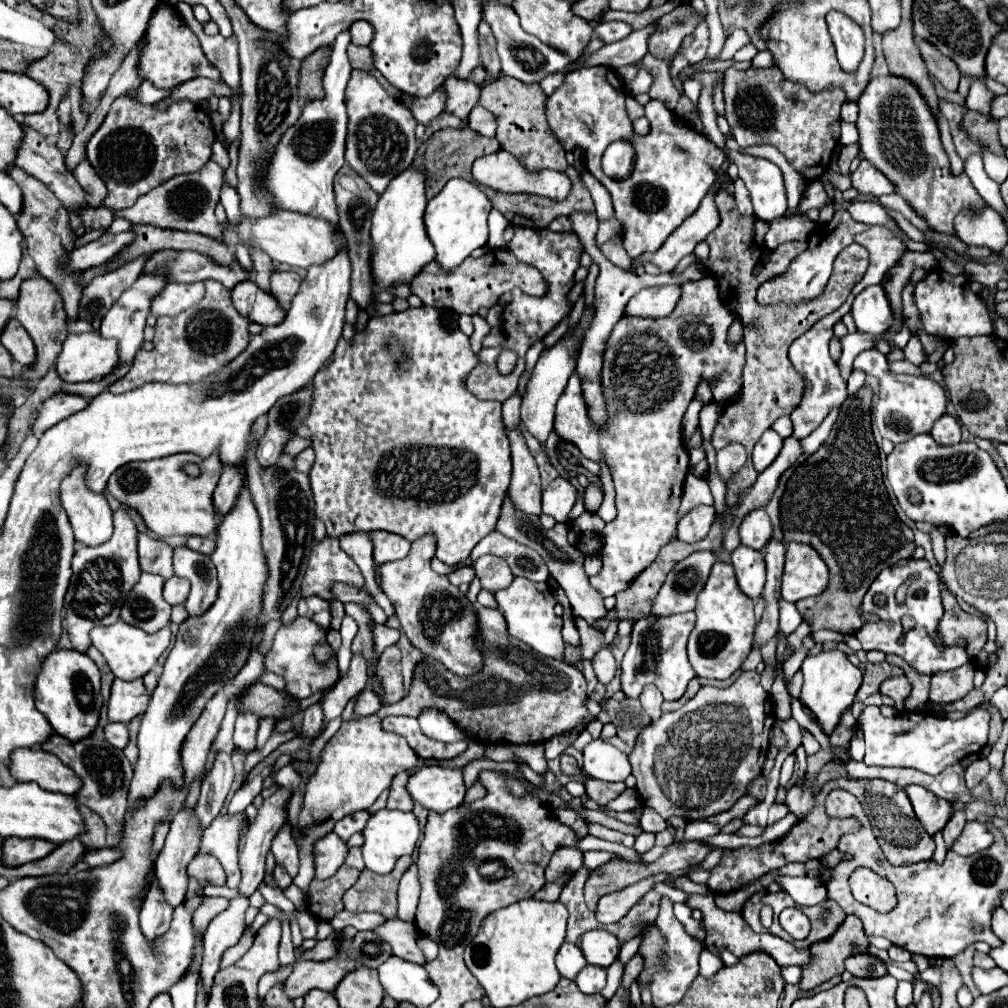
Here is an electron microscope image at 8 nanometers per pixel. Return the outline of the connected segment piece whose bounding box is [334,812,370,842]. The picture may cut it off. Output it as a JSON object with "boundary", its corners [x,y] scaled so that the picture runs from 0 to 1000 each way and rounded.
{"boundary":[[[351,806],[351,808],[343,810],[341,813],[335,813],[335,817],[331,819],[331,825],[343,835],[349,827],[353,827],[353,825],[357,825],[361,821],[365,810],[367,810],[365,806]]]}

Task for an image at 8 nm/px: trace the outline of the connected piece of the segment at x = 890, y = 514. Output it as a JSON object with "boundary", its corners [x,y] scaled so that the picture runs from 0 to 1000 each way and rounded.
{"boundary":[[[855,383],[839,395],[823,433],[806,452],[790,462],[774,496],[778,538],[806,542],[823,565],[823,579],[815,589],[790,597],[804,625],[851,625],[855,619],[851,599],[867,573],[879,562],[903,554],[909,544],[903,524],[889,512],[875,478],[871,442],[863,425],[865,393],[863,383]]]}

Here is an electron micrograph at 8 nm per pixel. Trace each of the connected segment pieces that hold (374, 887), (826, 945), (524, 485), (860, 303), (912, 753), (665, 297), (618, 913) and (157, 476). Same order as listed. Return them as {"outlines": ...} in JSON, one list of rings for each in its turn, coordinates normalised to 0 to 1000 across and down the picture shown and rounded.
{"outlines":[[[[399,849],[387,867],[373,867],[359,863],[355,875],[341,885],[341,901],[347,905],[375,905],[381,911],[393,911],[395,907],[395,875],[409,851]]],[[[839,909],[837,917],[829,923],[827,929],[804,938],[804,954],[794,958],[798,982],[806,982],[812,976],[823,972],[829,966],[837,964],[837,952],[843,946],[857,946],[861,933],[855,923],[851,909]]],[[[514,425],[504,427],[508,444],[508,498],[522,510],[538,510],[538,482],[534,462],[522,442],[522,437]]],[[[863,284],[855,288],[847,296],[843,312],[847,315],[851,329],[857,329],[863,333],[873,333],[885,321],[885,310],[875,284]]],[[[859,700],[855,706],[855,728],[859,736],[857,756],[861,760],[899,760],[929,770],[938,760],[950,758],[960,748],[968,748],[978,740],[980,716],[982,706],[976,702],[964,702],[952,714],[940,714],[913,704],[877,712],[871,700]]],[[[649,284],[639,286],[631,294],[627,294],[619,306],[619,313],[633,315],[659,315],[663,313],[675,294],[673,284]]],[[[651,867],[645,873],[637,873],[633,877],[627,877],[625,881],[619,881],[617,885],[607,885],[595,891],[593,901],[591,901],[591,913],[597,917],[607,917],[613,915],[647,879],[649,875],[659,873],[659,867]]],[[[171,450],[167,454],[157,454],[149,458],[129,458],[121,464],[117,464],[109,476],[107,476],[107,488],[125,504],[131,504],[139,510],[143,520],[157,532],[206,532],[214,528],[214,508],[210,502],[210,488],[216,480],[216,472],[220,468],[220,462],[216,460],[216,452],[208,452],[204,456],[192,452],[192,450]]]]}

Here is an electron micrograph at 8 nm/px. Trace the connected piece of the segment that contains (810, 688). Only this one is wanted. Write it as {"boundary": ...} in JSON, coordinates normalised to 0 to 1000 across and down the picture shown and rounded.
{"boundary":[[[827,643],[827,645],[815,645],[808,653],[800,653],[796,657],[796,667],[798,667],[798,681],[794,694],[812,712],[815,726],[825,728],[835,706],[845,698],[847,688],[855,679],[855,665],[841,655],[841,649]]]}

